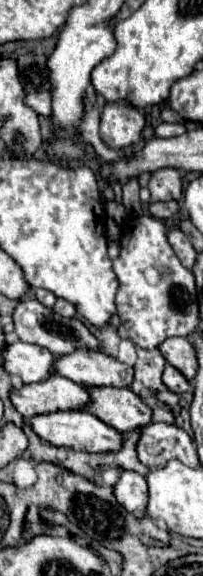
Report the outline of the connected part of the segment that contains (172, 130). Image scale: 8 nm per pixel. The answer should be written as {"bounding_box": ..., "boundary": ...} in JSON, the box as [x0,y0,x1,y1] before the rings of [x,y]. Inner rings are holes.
{"bounding_box":[154,123,186,137],"boundary":[[[158,123],[154,127],[154,135],[156,137],[174,137],[174,135],[182,135],[186,129],[184,125],[174,125],[174,123]]]}

